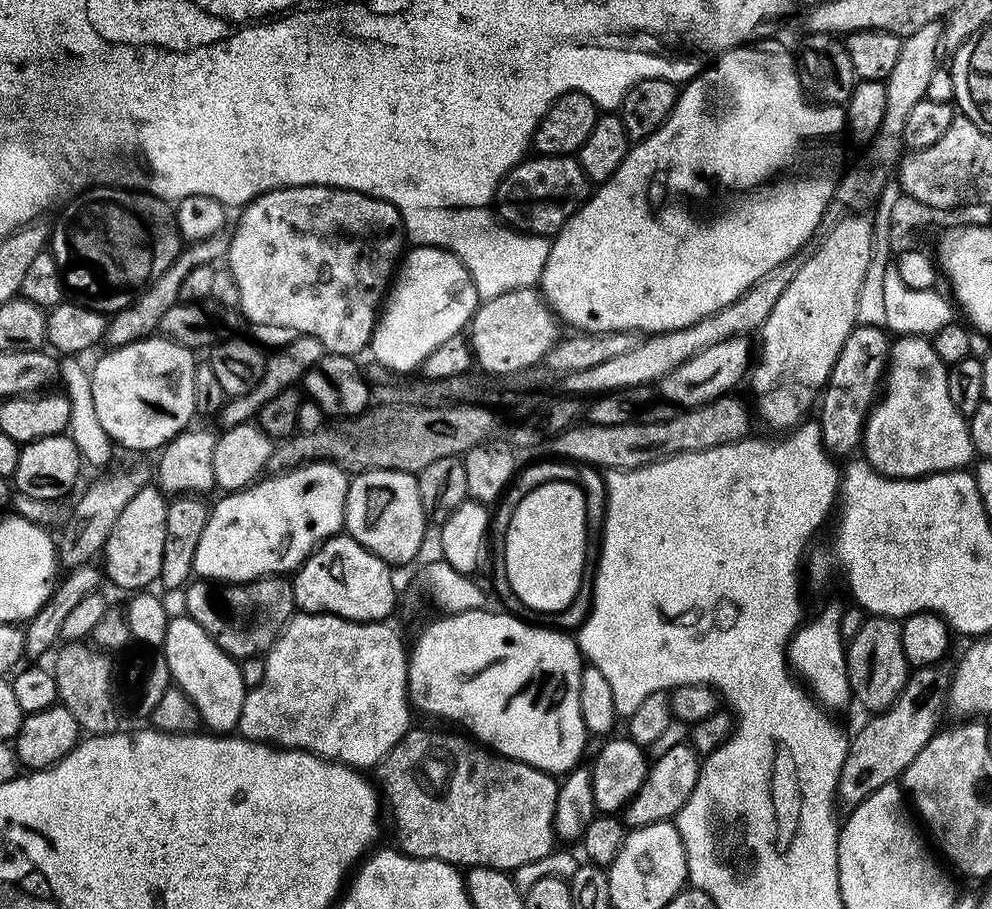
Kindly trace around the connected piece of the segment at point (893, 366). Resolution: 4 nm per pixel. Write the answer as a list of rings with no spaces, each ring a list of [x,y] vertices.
[[[897,335],[891,341],[882,398],[864,421],[862,456],[875,472],[891,480],[918,480],[935,472],[964,470],[973,463],[970,420],[950,400],[948,370],[929,337]]]

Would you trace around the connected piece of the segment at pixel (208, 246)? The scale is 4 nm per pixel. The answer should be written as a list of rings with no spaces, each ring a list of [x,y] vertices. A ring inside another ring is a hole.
[[[223,231],[218,234],[210,234],[210,238],[202,238],[198,242],[181,247],[174,263],[166,266],[166,270],[162,270],[162,274],[158,274],[154,283],[149,284],[135,300],[131,300],[126,307],[115,312],[109,319],[108,329],[104,331],[103,343],[108,344],[109,349],[114,349],[139,340],[147,340],[159,329],[162,318],[170,311],[170,306],[181,303],[182,281],[189,276],[190,270],[198,270],[198,266],[215,265],[217,262],[223,261],[228,254],[229,239],[229,233]]]

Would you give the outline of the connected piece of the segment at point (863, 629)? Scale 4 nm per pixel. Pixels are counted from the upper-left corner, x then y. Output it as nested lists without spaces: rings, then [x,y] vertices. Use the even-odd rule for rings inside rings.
[[[873,616],[861,619],[860,631],[851,633],[846,644],[844,657],[848,667],[848,685],[852,688],[852,696],[860,699],[864,708],[869,708],[869,713],[884,712],[902,694],[910,675],[910,665],[906,658],[906,650],[902,646],[902,634],[900,633],[901,621],[890,616]]]

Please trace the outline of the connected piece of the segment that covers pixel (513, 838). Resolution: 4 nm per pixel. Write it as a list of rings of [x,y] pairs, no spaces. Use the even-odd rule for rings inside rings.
[[[409,727],[408,733],[390,750],[390,754],[378,765],[380,780],[378,788],[382,793],[385,805],[392,807],[392,824],[396,827],[395,847],[405,856],[413,856],[419,860],[441,860],[447,864],[470,868],[498,868],[501,870],[514,870],[518,866],[526,866],[526,862],[538,862],[538,858],[546,858],[557,847],[558,837],[554,830],[554,802],[558,780],[553,773],[543,772],[526,762],[518,762],[509,756],[501,756],[499,752],[469,738],[467,735],[455,736],[452,732],[431,732],[428,728]]]

